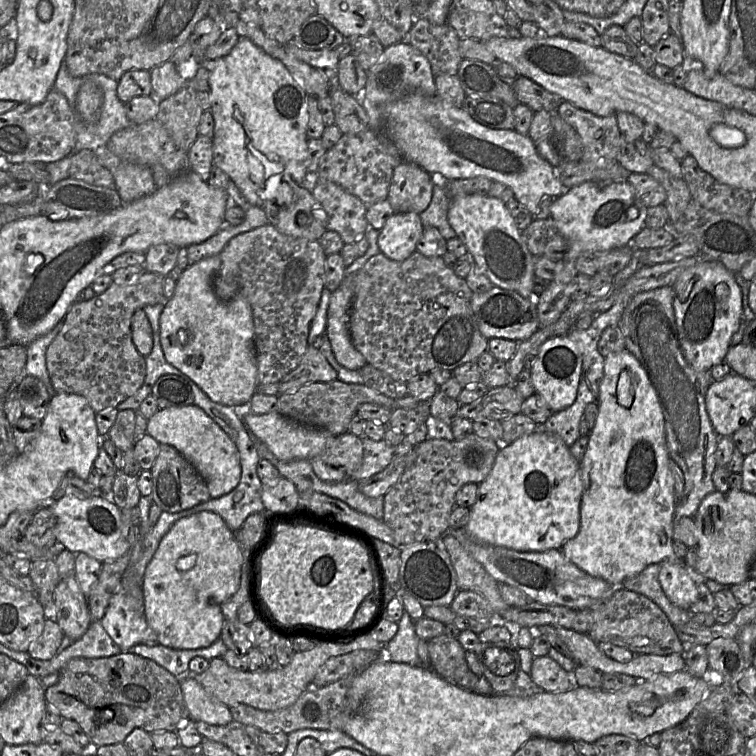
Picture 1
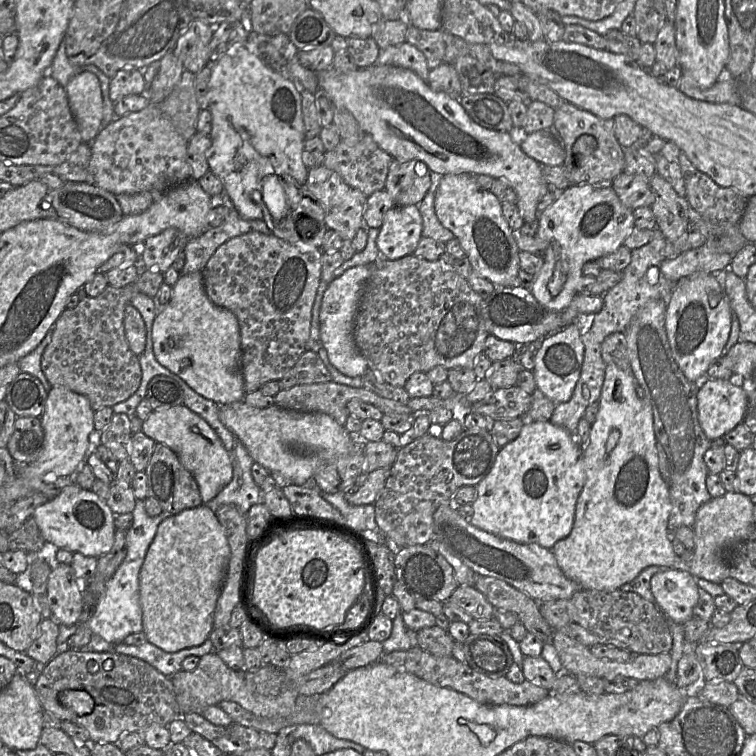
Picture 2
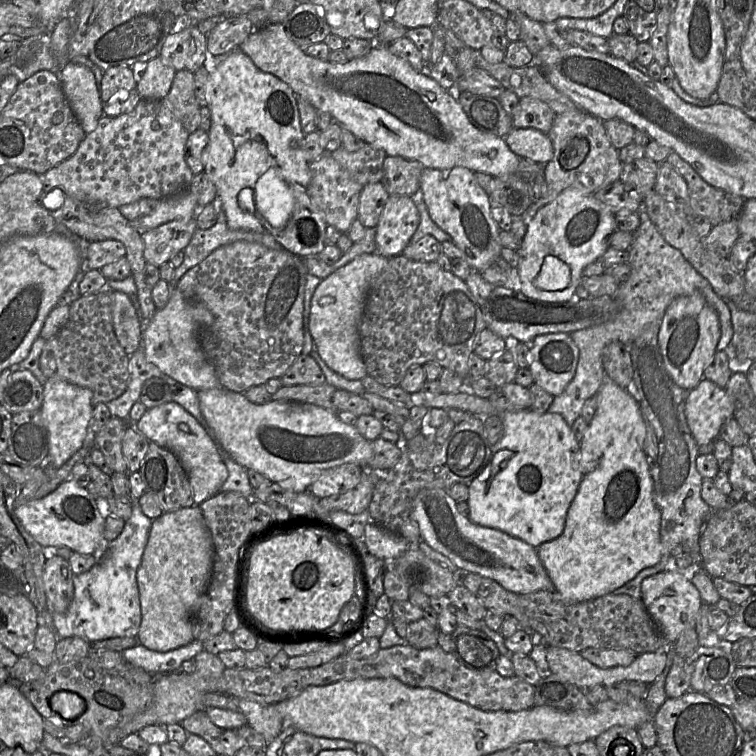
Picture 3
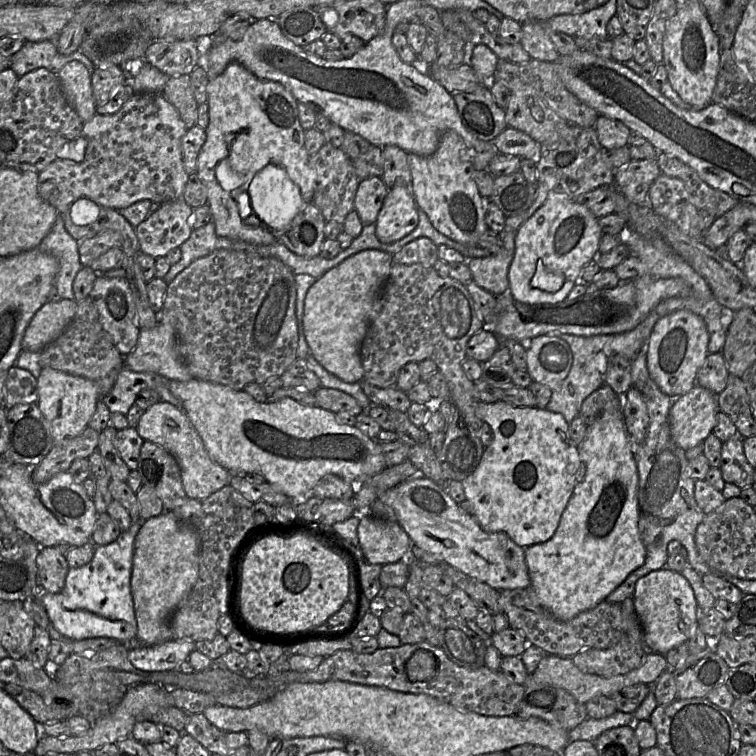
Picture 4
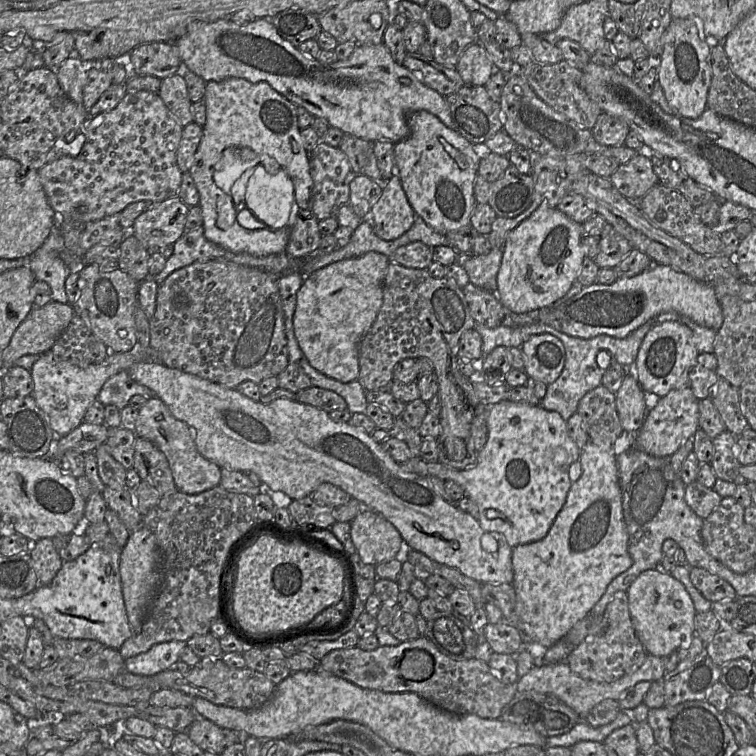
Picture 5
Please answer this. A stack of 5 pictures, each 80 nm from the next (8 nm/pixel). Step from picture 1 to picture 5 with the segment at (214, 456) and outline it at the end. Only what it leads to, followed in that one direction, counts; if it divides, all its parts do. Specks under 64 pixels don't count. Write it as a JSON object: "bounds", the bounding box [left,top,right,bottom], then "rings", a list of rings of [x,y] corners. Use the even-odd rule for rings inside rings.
{"bounds":[134,398,221,495],"rings":[[[150,398],[139,408],[134,433],[153,443],[166,456],[177,491],[195,495],[219,485],[221,468],[199,453],[194,429],[176,419],[159,398]]]}

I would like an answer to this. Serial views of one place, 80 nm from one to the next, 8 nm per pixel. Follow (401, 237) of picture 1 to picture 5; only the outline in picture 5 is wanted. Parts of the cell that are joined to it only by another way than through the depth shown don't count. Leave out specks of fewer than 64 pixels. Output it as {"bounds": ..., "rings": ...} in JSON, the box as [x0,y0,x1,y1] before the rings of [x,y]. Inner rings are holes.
{"bounds":[367,174,415,240],"rings":[[[393,174],[385,183],[380,198],[373,205],[370,216],[367,218],[371,223],[375,234],[383,240],[394,240],[410,229],[414,222],[415,213],[409,204],[402,188],[399,176]]]}

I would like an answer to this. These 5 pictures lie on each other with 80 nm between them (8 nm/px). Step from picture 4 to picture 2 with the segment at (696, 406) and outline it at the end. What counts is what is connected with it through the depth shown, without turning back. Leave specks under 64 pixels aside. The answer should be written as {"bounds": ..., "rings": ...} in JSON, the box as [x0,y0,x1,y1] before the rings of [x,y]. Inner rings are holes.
{"bounds":[697,377,748,441],"rings":[[[732,377],[730,380],[709,379],[699,388],[697,393],[698,420],[702,430],[711,441],[723,439],[738,424],[743,423],[747,410],[748,399],[741,387],[741,381]]]}

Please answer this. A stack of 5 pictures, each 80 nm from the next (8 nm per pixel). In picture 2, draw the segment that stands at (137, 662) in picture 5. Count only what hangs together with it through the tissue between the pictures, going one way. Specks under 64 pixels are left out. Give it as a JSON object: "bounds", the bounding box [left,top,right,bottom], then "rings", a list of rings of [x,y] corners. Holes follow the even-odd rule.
{"bounds":[113,639,218,677],"rings":[[[209,639],[202,645],[186,648],[175,653],[167,653],[155,645],[145,642],[139,646],[125,645],[123,643],[115,644],[113,652],[121,655],[132,656],[141,659],[165,676],[171,677],[182,670],[182,662],[189,656],[202,657],[208,653],[218,652]]]}

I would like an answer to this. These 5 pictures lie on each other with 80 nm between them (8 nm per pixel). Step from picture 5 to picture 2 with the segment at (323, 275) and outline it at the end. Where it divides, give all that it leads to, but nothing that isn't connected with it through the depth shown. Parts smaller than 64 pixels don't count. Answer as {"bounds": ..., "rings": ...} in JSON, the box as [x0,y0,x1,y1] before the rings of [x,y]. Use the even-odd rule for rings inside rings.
{"bounds":[320,265,370,377],"rings":[[[360,265],[349,268],[340,276],[335,277],[328,284],[320,308],[321,344],[326,349],[331,364],[339,372],[349,377],[362,377],[369,368],[353,337],[355,317],[369,275],[370,266]]]}

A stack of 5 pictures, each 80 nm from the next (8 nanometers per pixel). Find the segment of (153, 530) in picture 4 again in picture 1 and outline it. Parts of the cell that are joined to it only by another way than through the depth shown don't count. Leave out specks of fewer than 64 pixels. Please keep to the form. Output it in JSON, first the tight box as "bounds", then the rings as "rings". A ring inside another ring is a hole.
{"bounds":[142,511,243,650],"rings":[[[201,511],[176,521],[161,539],[142,580],[144,616],[157,635],[157,642],[171,649],[187,650],[207,648],[217,641],[224,623],[222,605],[239,589],[242,565],[243,548],[218,514]]]}

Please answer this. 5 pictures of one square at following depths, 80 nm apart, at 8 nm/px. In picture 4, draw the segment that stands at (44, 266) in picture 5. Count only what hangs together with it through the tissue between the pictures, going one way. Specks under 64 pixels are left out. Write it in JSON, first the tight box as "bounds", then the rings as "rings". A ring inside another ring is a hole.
{"bounds":[38,215,83,300],"rings":[[[58,215],[52,229],[38,248],[53,255],[59,262],[54,287],[61,299],[74,300],[73,281],[83,267],[79,255],[79,242],[65,229],[62,215]]]}

